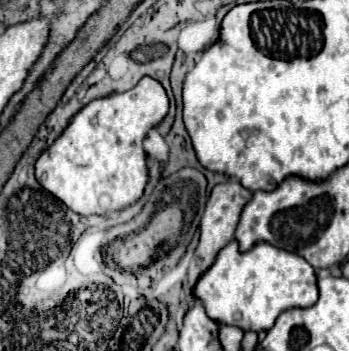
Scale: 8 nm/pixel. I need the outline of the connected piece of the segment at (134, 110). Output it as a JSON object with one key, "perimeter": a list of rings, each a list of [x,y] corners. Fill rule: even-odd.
{"perimeter":[[[142,77],[138,85],[132,87],[130,91],[94,99],[74,115],[64,133],[38,157],[36,161],[38,183],[78,215],[102,215],[134,205],[144,195],[144,187],[148,183],[146,151],[142,143],[148,131],[158,127],[160,121],[166,117],[168,107],[170,103],[164,87],[160,85],[160,81],[152,77]]]}

